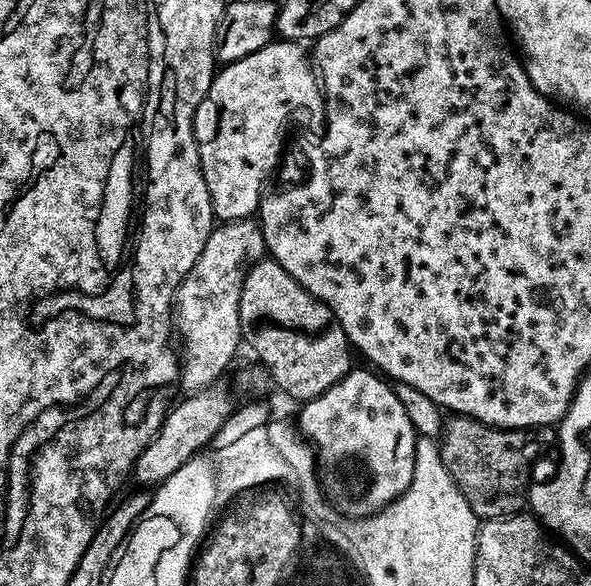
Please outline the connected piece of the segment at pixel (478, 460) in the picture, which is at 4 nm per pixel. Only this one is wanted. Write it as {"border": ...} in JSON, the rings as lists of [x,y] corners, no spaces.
{"border":[[[453,414],[445,422],[438,446],[450,477],[458,485],[462,497],[466,497],[466,505],[470,505],[477,520],[483,521],[504,519],[525,510],[533,478],[532,462],[543,453],[547,443],[555,444],[557,439],[552,427],[491,427],[469,415]]]}

